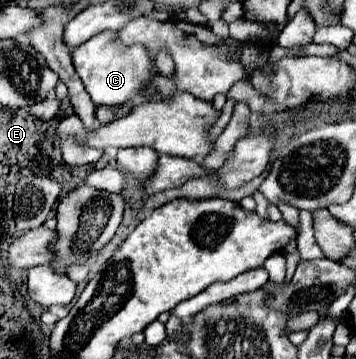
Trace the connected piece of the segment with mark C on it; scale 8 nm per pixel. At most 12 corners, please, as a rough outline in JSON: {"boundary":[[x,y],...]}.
{"boundary":[[116,32],[72,50],[96,106],[120,106],[148,88],[144,46],[120,46]]}

